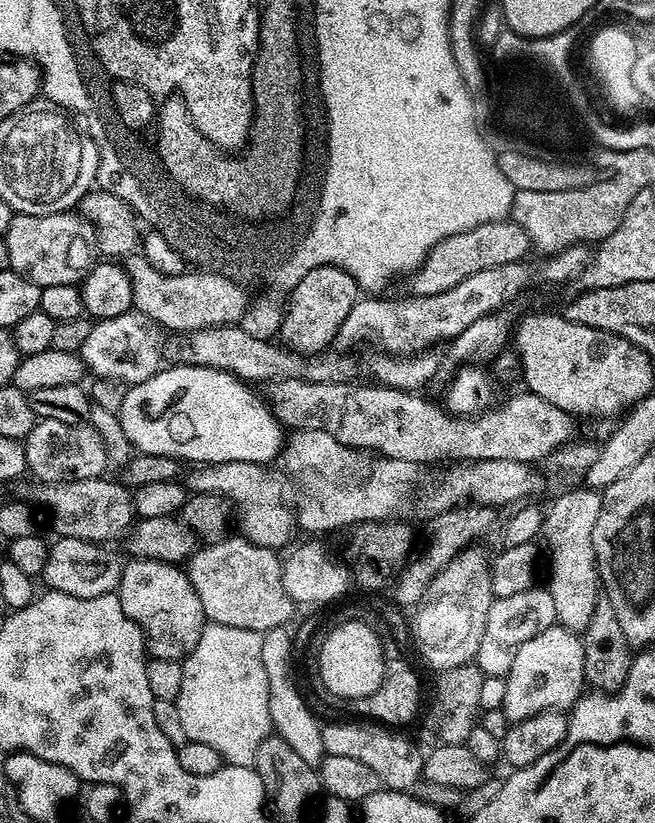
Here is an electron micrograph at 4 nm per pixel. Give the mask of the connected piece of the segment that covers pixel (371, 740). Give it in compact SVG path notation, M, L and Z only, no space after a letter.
M356 718L351 719L345 724L321 723L322 741L327 755L338 754L342 758L355 758L365 766L370 766L370 770L378 774L381 785L385 789L394 792L411 790L423 777L425 753L419 752L415 742L407 740L400 733L403 731L393 730L379 722L361 722Z

